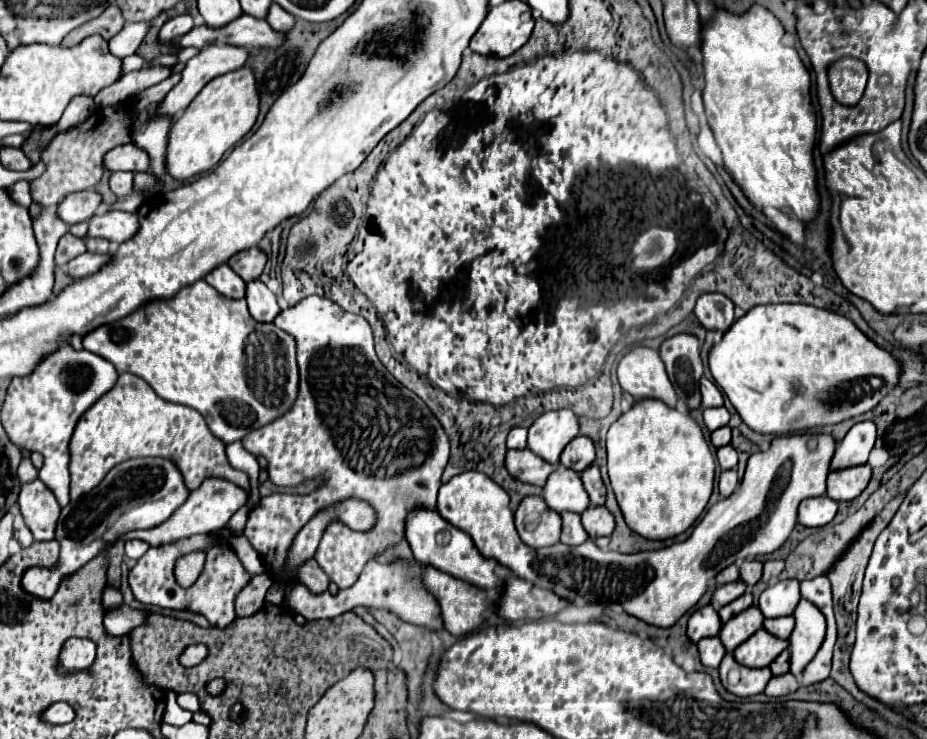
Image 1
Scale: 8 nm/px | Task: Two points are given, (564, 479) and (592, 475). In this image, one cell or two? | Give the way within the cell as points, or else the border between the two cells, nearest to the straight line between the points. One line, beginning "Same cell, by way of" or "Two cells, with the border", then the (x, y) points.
Two cells, with the border (580, 473), (583, 486), (585, 487), (587, 494), (589, 495), (590, 505)

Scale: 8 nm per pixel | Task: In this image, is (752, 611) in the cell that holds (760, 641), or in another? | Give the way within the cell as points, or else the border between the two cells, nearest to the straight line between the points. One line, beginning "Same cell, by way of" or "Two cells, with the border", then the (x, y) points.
Two cells, with the border (732, 653), (739, 644), (745, 642), (747, 638), (750, 638), (759, 628), (763, 627)

